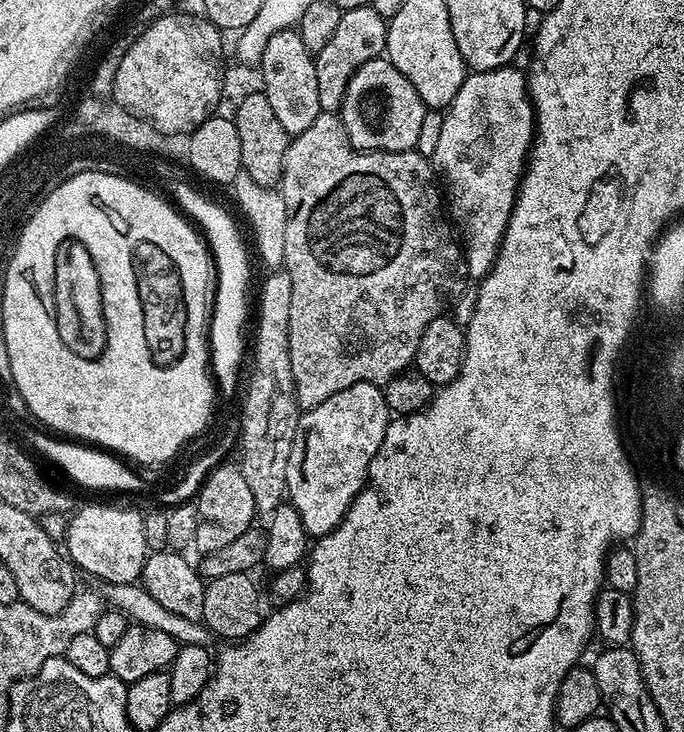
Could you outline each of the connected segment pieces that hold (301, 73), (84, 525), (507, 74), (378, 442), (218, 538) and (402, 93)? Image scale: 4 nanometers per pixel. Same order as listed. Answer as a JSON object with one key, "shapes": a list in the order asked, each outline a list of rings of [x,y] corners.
{"shapes":[[[[289,30],[274,34],[270,42],[266,42],[266,50],[262,54],[258,69],[264,77],[263,93],[270,98],[270,107],[278,122],[282,122],[282,130],[286,130],[289,137],[302,134],[302,130],[318,118],[320,103],[318,102],[318,74],[314,54],[302,46],[299,31]]],[[[88,504],[74,512],[68,521],[68,559],[81,573],[89,572],[96,580],[104,580],[106,583],[137,583],[150,555],[146,534],[142,530],[143,515],[132,508],[115,508],[112,504]]],[[[516,66],[465,75],[458,94],[454,94],[444,112],[438,150],[434,150],[430,160],[442,184],[444,179],[447,211],[458,228],[460,223],[469,277],[483,278],[496,261],[516,204],[516,191],[520,188],[535,126],[536,113],[528,96],[528,81]]],[[[367,380],[346,386],[346,390],[338,390],[338,394],[330,394],[327,401],[328,420],[324,420],[324,436],[320,436],[320,468],[316,468],[314,478],[314,538],[330,534],[337,528],[354,498],[368,483],[368,467],[374,454],[378,454],[378,446],[382,446],[382,438],[390,423],[383,387]]],[[[223,462],[204,480],[194,503],[200,515],[200,525],[196,531],[195,551],[207,554],[214,550],[222,550],[222,546],[230,546],[234,538],[246,534],[246,530],[253,527],[254,518],[258,513],[254,506],[254,494],[250,494],[250,486],[246,478],[242,478],[242,470],[235,463]]],[[[377,58],[358,66],[346,86],[344,101],[338,113],[346,138],[360,152],[410,152],[418,142],[425,114],[418,90],[387,58]]]]}

